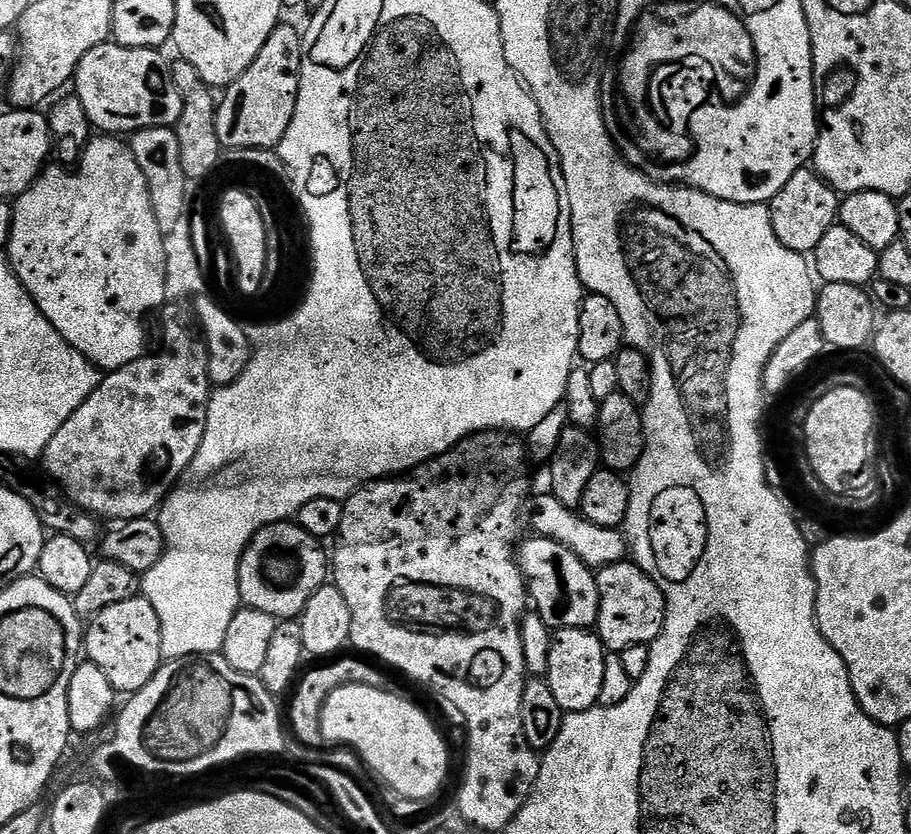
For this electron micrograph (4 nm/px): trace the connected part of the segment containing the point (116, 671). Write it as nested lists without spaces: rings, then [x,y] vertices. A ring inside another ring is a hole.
[[[143,594],[126,598],[126,602],[117,602],[115,606],[106,606],[106,610],[87,621],[86,631],[82,636],[82,652],[91,664],[98,666],[98,670],[106,674],[110,686],[114,686],[117,693],[131,694],[142,690],[142,686],[146,686],[146,682],[150,682],[161,664],[165,663],[162,654],[162,626],[158,622],[158,614],[154,614],[154,606],[150,606]]]

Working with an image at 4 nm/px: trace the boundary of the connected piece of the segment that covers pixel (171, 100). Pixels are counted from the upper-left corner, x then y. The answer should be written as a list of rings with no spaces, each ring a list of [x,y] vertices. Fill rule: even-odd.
[[[109,42],[90,50],[78,66],[74,77],[74,94],[82,102],[93,129],[104,134],[131,134],[143,128],[170,128],[175,126],[182,114],[182,98],[172,80],[169,61],[160,57],[154,48],[127,48]]]

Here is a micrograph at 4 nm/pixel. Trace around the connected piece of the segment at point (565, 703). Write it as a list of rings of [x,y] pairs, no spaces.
[[[557,628],[550,646],[547,681],[550,691],[565,714],[588,712],[597,707],[602,694],[602,674],[606,674],[606,649],[595,631],[586,628]]]

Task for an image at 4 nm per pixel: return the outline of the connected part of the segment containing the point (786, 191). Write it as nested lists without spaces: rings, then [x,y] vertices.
[[[805,166],[798,169],[794,178],[790,178],[790,182],[786,182],[786,186],[782,186],[782,190],[778,190],[778,194],[768,204],[770,222],[774,226],[774,234],[778,234],[778,242],[782,242],[786,250],[805,254],[815,253],[818,242],[822,242],[826,230],[830,230],[830,226],[838,223],[840,202],[841,197],[836,189],[831,188],[811,167]]]

